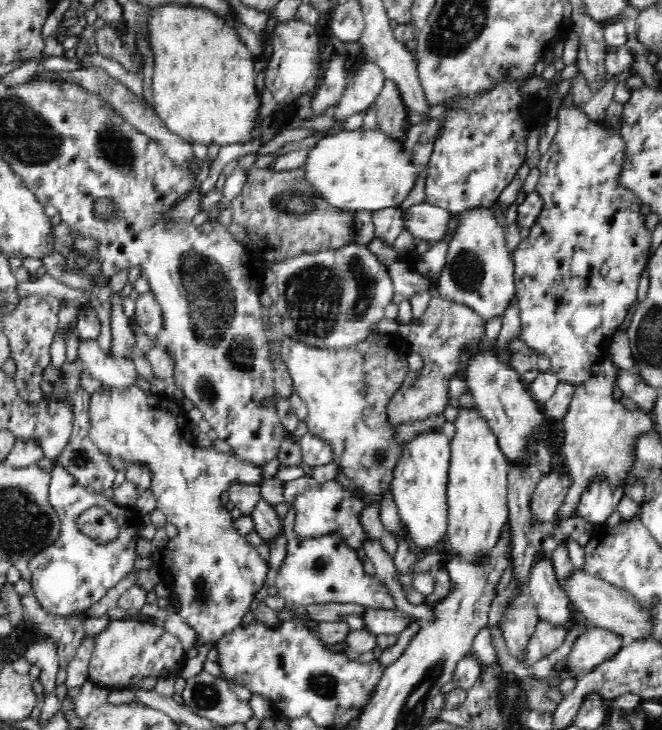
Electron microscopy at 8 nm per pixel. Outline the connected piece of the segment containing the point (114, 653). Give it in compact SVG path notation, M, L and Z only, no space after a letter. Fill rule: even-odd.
M114 620L95 637L94 652L89 663L89 680L106 690L122 690L143 678L177 678L184 664L186 652L181 641L168 634L164 627L136 620Z

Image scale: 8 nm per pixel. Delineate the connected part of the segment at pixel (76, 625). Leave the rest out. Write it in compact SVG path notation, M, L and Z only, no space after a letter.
M32 593L20 597L25 615L38 629L38 634L49 637L57 646L59 666L66 669L87 635L83 616L60 617L46 613Z

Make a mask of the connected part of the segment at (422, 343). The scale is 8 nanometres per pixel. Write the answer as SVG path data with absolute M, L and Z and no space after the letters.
M433 293L426 312L410 322L410 333L406 337L410 341L411 351L422 356L423 367L418 372L409 371L400 389L388 402L386 417L390 423L420 422L432 414L444 414L449 401L450 378L461 378L458 373L459 360L462 360L466 348L480 344L480 340L485 338L484 324L485 320L472 308Z

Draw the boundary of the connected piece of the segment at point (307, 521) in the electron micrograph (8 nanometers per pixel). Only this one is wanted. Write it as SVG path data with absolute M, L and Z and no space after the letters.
M304 475L284 483L283 497L287 506L295 510L293 528L298 536L319 537L337 532L339 538L356 551L368 538L358 520L364 504L336 480L318 481L315 477Z

